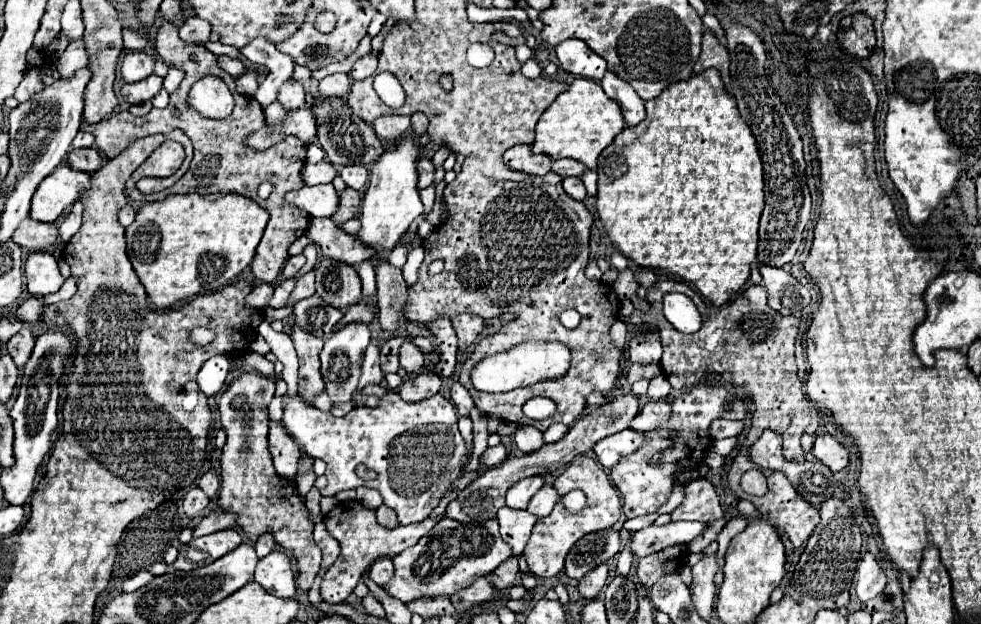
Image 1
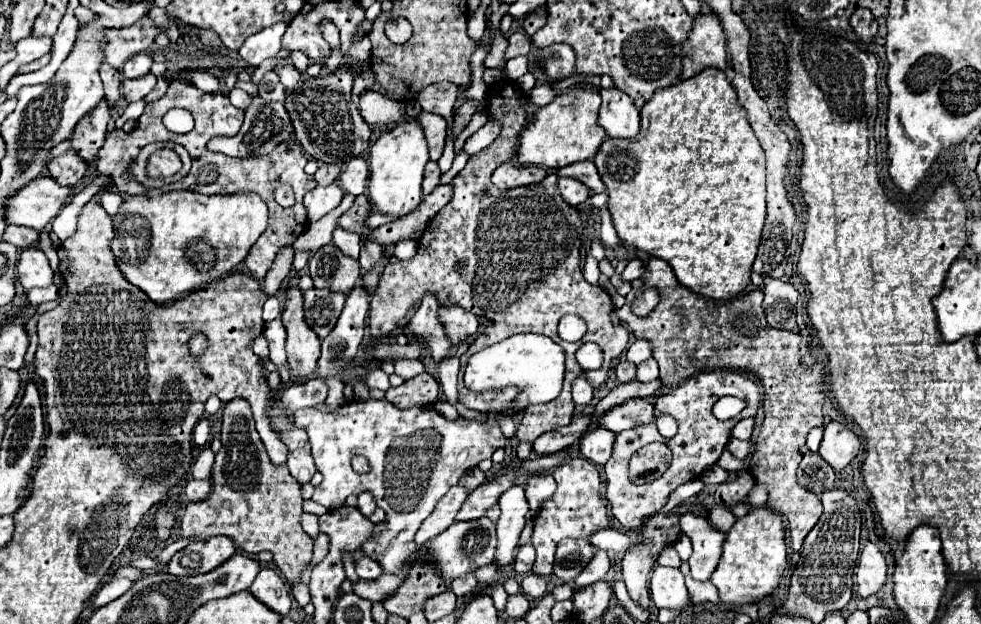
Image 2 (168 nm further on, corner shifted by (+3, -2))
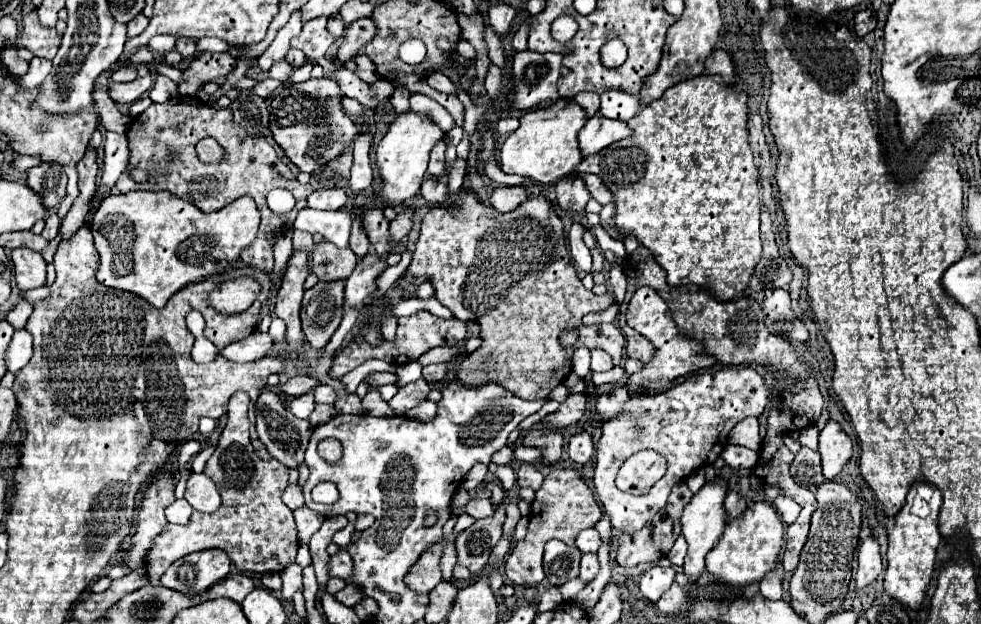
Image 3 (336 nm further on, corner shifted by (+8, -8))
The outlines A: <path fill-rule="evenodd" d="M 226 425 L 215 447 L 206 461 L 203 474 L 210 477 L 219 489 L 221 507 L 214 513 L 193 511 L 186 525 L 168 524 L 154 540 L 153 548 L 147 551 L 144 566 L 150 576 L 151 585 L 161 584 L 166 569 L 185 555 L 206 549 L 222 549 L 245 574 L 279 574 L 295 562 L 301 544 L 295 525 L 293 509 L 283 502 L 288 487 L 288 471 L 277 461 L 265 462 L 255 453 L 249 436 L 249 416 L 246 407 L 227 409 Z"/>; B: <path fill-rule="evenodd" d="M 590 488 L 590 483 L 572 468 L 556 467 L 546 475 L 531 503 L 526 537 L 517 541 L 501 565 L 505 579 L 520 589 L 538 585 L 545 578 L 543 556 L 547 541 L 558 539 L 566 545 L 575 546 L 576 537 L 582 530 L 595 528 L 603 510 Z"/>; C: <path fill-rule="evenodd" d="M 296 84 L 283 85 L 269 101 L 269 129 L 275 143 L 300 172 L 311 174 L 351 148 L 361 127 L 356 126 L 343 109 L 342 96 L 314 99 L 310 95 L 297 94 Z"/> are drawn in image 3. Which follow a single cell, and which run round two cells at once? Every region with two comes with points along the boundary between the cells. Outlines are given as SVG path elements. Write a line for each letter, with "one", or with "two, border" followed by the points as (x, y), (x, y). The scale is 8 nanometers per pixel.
A: one
B: one
C: one

